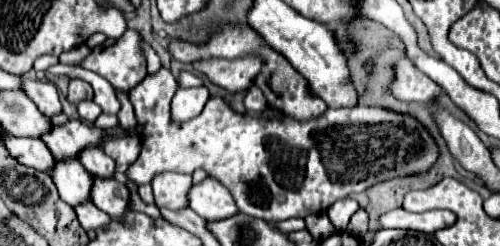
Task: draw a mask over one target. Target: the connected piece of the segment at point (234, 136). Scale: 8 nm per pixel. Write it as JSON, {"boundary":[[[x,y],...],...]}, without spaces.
{"boundary":[[[128,28],[124,36],[116,40],[108,38],[104,44],[96,46],[80,62],[80,66],[104,76],[114,86],[114,90],[130,94],[130,90],[134,88],[130,102],[134,106],[136,120],[142,124],[142,132],[140,132],[142,152],[126,172],[130,180],[134,180],[140,186],[140,184],[148,184],[152,176],[156,176],[156,172],[172,170],[172,172],[192,174],[200,166],[208,172],[208,176],[214,176],[232,192],[240,212],[248,212],[248,216],[262,218],[270,224],[276,224],[288,218],[306,218],[308,214],[314,214],[314,212],[324,212],[328,206],[334,204],[334,200],[342,200],[348,194],[364,192],[368,186],[376,182],[404,176],[404,174],[424,172],[438,158],[438,146],[434,138],[418,120],[384,110],[384,108],[364,108],[364,106],[328,108],[322,116],[304,120],[304,122],[298,122],[294,118],[266,120],[254,114],[240,114],[224,98],[212,96],[196,118],[176,124],[170,120],[170,98],[178,90],[176,79],[166,68],[160,68],[156,76],[148,74],[146,56],[142,52],[142,36],[132,28]]]}

